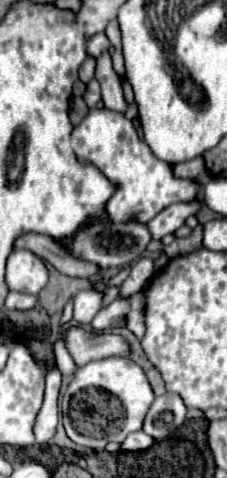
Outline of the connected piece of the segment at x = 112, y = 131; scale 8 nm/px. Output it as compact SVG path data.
M106 107L90 109L88 115L72 129L70 141L78 163L92 163L110 183L116 185L114 195L104 207L110 223L146 223L172 203L190 203L200 197L202 187L194 179L176 177L170 163L156 159L150 153L150 147L140 139L134 123L122 113Z

